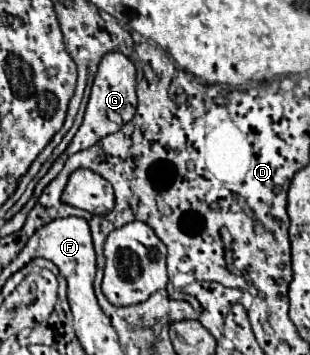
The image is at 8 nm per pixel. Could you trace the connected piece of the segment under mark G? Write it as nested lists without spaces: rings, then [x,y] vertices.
[[[118,53],[104,55],[98,65],[96,77],[94,77],[84,121],[82,121],[78,133],[74,135],[72,143],[64,151],[62,159],[58,159],[58,161],[64,161],[66,157],[70,157],[82,149],[88,149],[90,145],[98,143],[102,137],[106,137],[110,133],[116,133],[124,123],[128,123],[134,117],[134,113],[136,113],[136,69],[134,69],[134,65],[124,55],[118,55]]]

